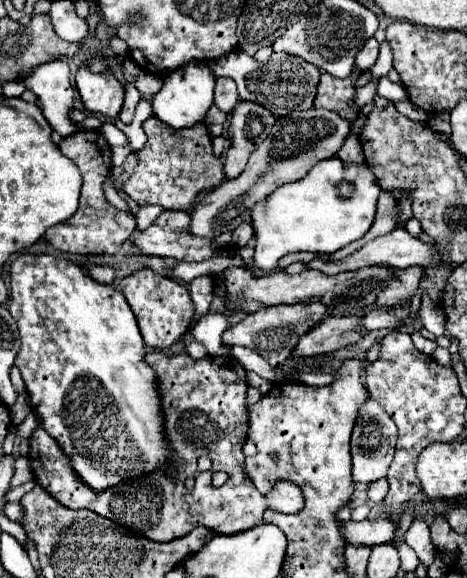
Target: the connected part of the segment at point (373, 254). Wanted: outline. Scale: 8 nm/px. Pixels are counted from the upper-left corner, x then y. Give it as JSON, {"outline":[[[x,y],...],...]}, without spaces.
{"outline":[[[402,226],[394,228],[392,232],[384,234],[384,236],[378,236],[370,242],[366,242],[360,250],[356,250],[354,254],[346,256],[344,260],[322,260],[322,258],[314,258],[312,262],[308,262],[306,266],[312,268],[312,270],[320,270],[322,274],[326,276],[332,276],[332,274],[338,274],[338,272],[348,272],[348,270],[360,270],[360,268],[366,268],[366,266],[390,266],[390,268],[408,268],[408,266],[438,266],[440,256],[434,254],[434,244],[428,246],[424,240],[420,238],[414,238],[410,236]]]}

